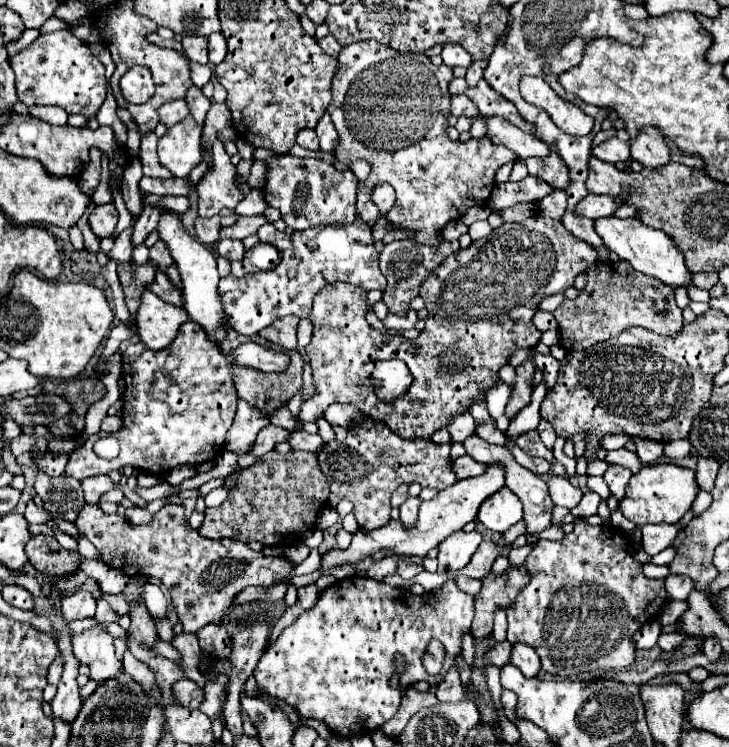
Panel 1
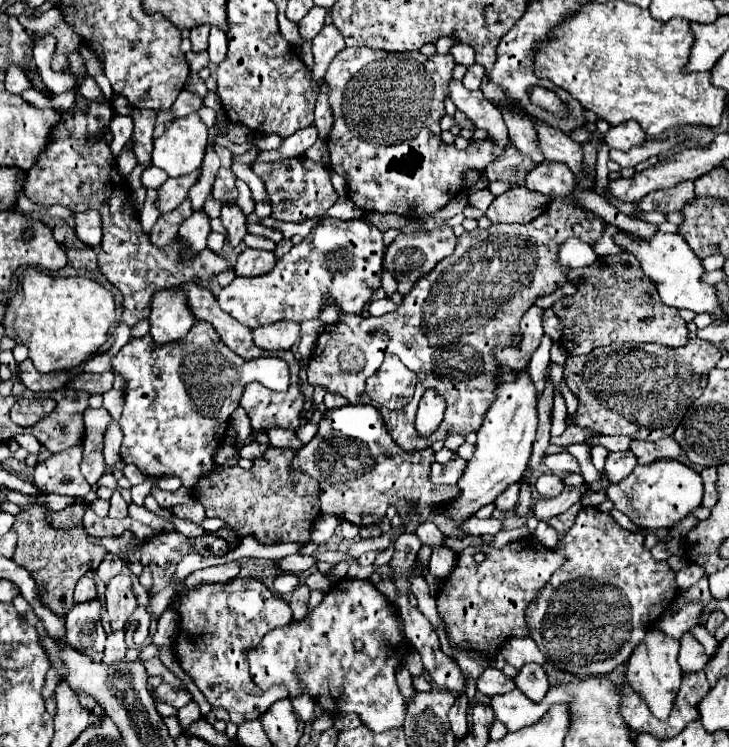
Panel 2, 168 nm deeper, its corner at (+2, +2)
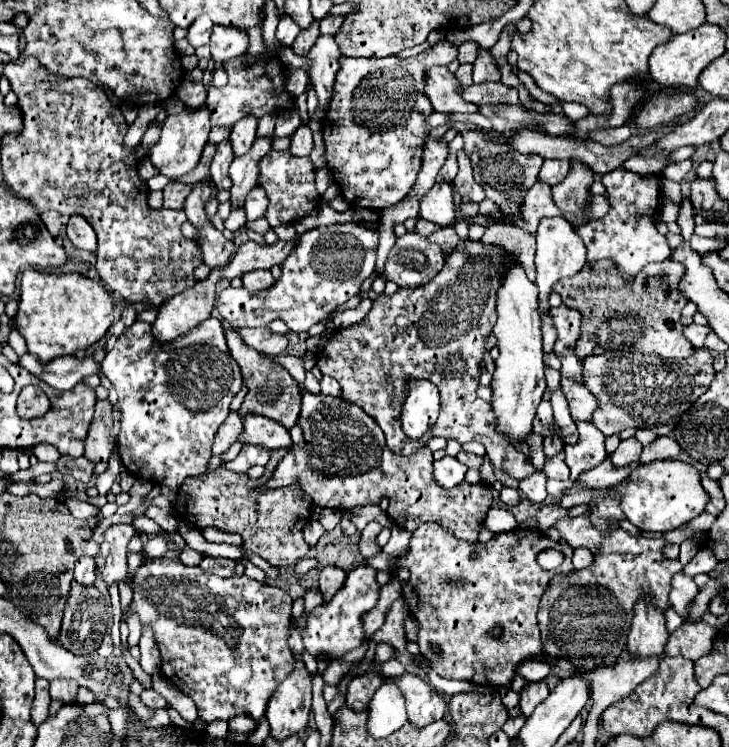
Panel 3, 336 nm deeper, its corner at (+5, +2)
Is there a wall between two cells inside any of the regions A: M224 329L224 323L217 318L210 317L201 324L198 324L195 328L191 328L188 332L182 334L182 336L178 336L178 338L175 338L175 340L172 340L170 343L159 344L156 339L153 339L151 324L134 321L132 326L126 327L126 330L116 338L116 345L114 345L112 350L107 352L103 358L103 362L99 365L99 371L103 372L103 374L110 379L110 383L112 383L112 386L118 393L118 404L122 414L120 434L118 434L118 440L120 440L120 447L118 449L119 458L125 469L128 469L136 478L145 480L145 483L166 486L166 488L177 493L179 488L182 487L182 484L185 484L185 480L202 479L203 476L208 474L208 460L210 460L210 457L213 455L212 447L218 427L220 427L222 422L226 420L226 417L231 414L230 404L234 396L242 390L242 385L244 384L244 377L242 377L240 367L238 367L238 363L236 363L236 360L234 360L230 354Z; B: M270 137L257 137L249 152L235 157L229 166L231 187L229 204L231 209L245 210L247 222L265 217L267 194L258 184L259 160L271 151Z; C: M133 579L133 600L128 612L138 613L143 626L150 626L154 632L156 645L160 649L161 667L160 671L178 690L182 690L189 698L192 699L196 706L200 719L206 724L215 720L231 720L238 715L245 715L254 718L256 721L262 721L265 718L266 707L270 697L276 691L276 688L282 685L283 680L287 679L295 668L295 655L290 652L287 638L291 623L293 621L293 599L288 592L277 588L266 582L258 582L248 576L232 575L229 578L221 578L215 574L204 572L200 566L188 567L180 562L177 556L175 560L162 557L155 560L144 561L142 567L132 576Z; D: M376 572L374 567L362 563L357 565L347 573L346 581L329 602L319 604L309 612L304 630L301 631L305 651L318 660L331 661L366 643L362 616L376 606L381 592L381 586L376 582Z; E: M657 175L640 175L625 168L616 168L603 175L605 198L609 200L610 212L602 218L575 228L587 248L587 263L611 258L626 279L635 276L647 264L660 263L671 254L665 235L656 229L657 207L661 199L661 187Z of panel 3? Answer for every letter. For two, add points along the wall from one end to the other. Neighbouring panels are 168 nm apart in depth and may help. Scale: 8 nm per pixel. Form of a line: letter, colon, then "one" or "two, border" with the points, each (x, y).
A: one
B: two, border (258, 187), (256, 186), (246, 196), (243, 208)
C: one
D: one
E: one

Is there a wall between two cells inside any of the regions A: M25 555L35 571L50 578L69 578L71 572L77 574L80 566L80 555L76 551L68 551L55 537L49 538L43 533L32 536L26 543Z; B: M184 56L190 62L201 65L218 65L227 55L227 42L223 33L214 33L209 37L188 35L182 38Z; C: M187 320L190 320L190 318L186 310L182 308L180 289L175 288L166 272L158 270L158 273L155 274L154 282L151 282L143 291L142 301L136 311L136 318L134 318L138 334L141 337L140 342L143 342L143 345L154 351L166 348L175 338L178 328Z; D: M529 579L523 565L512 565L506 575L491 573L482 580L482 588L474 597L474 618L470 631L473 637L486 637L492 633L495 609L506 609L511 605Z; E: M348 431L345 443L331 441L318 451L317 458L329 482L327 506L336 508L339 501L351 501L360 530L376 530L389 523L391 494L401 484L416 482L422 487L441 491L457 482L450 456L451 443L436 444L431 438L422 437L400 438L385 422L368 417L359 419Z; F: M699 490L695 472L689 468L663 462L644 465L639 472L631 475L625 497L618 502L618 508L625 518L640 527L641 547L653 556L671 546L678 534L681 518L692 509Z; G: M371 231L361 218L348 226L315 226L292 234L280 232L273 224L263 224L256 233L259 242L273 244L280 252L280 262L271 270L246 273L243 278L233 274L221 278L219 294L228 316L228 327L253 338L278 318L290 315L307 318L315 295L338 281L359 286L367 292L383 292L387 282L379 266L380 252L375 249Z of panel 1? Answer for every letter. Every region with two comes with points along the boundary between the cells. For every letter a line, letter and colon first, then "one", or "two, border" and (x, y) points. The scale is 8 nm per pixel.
A: one
B: two, border (207, 37), (207, 59), (210, 64)
C: two, border (146, 289), (167, 302), (181, 306)
D: one
E: one
F: two, border (678, 525), (662, 522), (656, 524), (647, 523), (640, 527)
G: one

